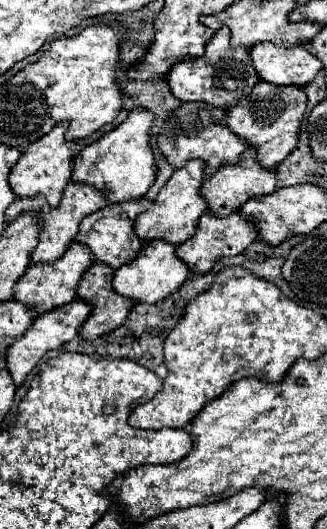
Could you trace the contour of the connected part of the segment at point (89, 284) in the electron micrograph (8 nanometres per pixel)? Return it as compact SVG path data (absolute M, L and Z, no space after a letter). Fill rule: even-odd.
M92 263L78 285L78 295L94 307L90 317L82 325L82 335L88 339L116 329L120 323L124 323L130 309L134 307L132 299L114 291L112 279L114 271L110 265Z

